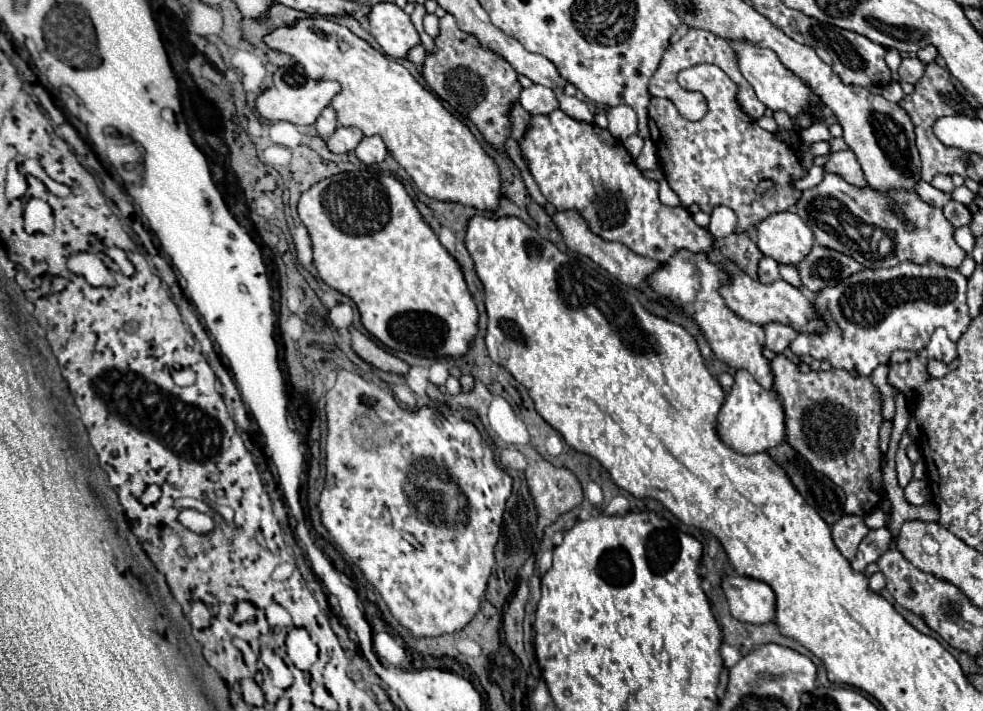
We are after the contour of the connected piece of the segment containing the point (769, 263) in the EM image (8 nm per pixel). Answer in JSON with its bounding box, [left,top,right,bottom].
[759,257,779,283]

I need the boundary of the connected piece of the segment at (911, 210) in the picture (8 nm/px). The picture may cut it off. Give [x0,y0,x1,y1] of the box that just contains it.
[797,173,967,269]

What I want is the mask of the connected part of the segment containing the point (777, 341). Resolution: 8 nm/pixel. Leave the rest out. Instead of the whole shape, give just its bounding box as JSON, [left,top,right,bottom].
[765,323,797,353]

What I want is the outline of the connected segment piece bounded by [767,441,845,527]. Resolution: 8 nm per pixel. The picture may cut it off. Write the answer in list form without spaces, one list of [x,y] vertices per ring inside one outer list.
[[[787,441],[773,447],[773,451],[767,453],[785,469],[797,491],[801,491],[807,503],[815,507],[815,511],[823,517],[827,525],[833,527],[845,515],[843,491],[829,483],[829,479],[815,473],[809,467],[809,463],[805,463],[805,459],[801,459],[801,455],[797,455],[793,447],[789,447]]]

